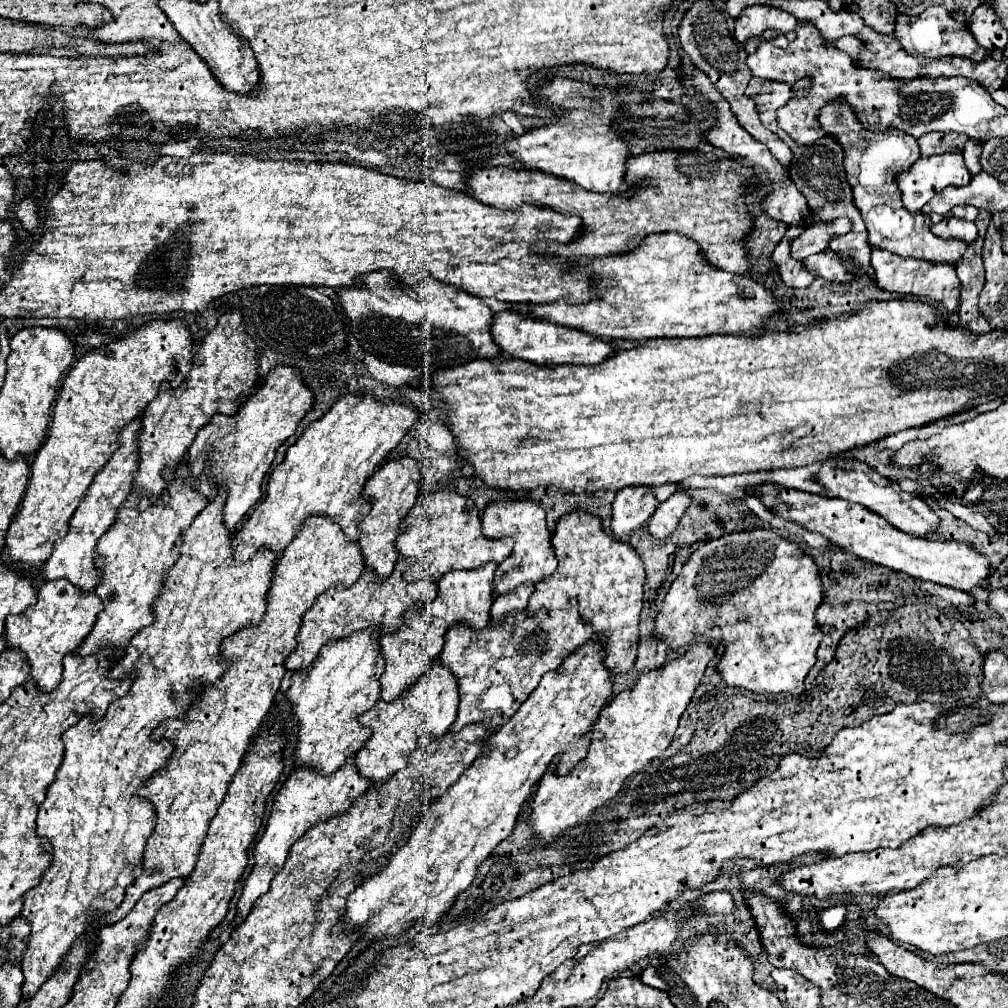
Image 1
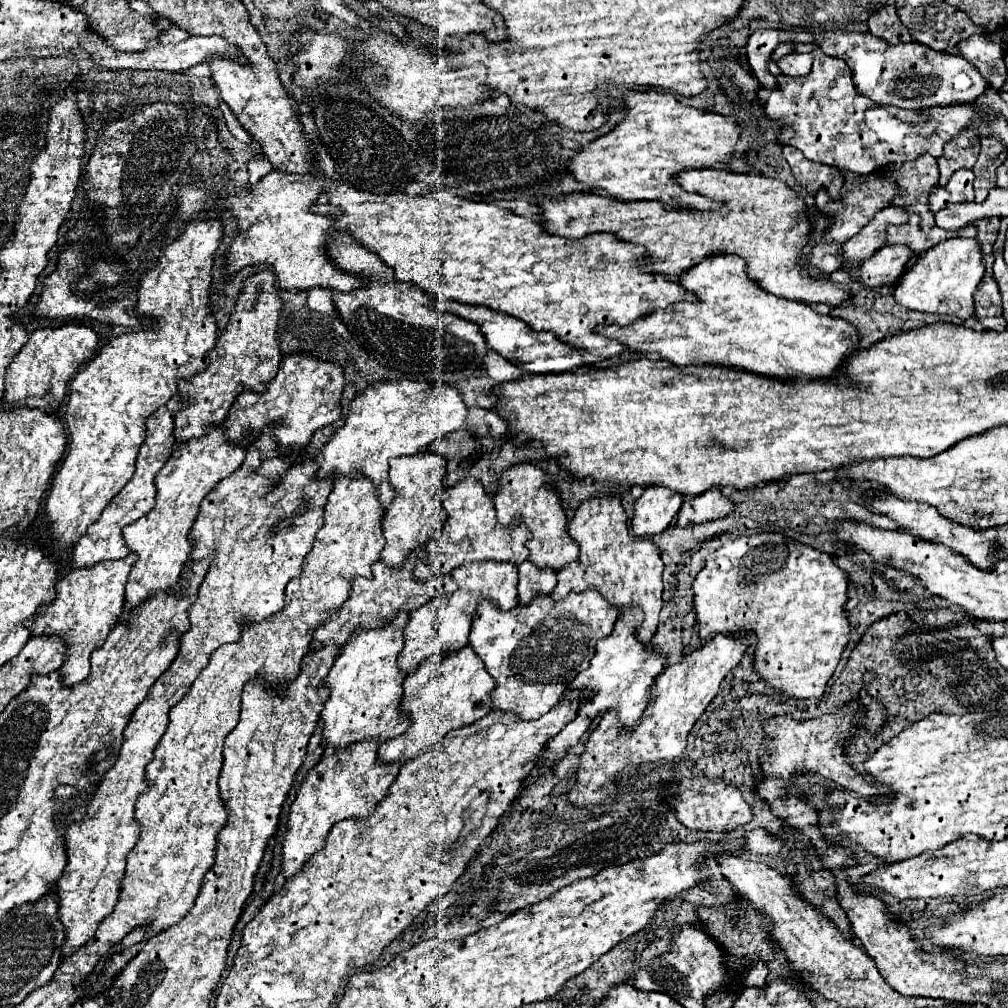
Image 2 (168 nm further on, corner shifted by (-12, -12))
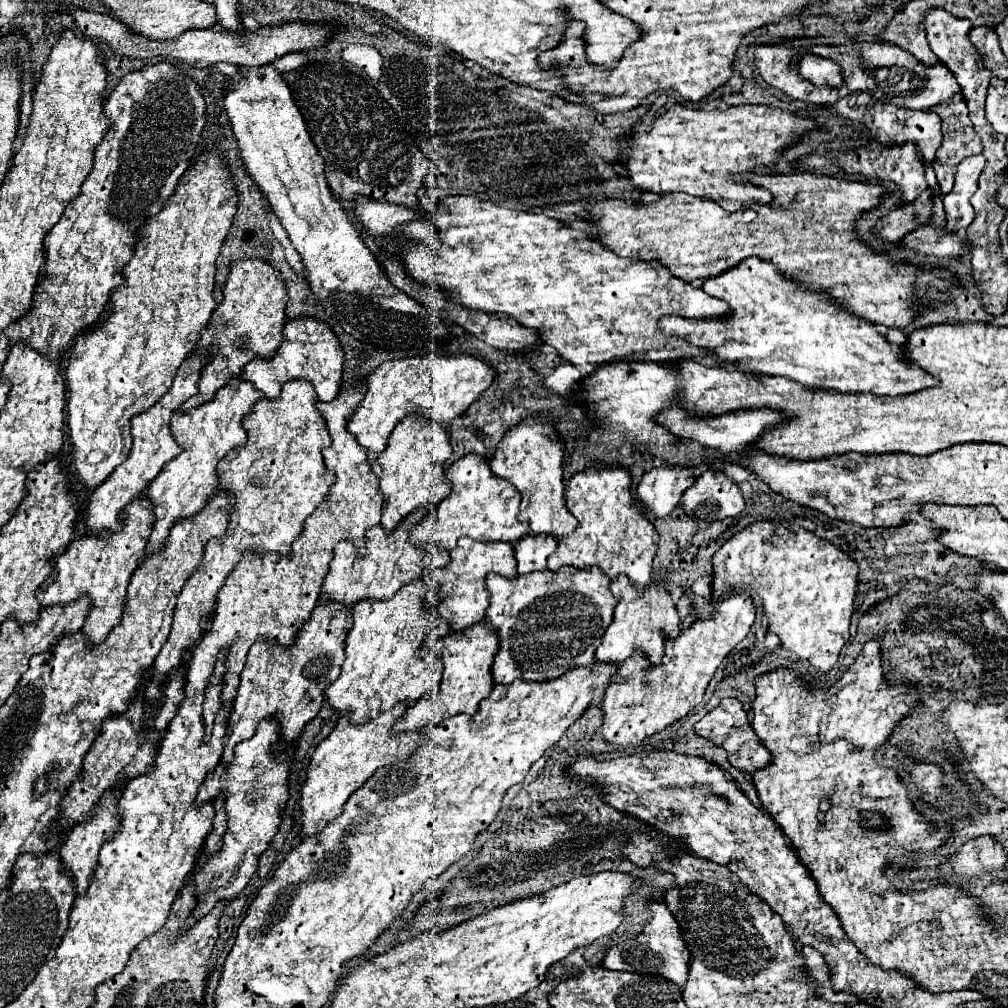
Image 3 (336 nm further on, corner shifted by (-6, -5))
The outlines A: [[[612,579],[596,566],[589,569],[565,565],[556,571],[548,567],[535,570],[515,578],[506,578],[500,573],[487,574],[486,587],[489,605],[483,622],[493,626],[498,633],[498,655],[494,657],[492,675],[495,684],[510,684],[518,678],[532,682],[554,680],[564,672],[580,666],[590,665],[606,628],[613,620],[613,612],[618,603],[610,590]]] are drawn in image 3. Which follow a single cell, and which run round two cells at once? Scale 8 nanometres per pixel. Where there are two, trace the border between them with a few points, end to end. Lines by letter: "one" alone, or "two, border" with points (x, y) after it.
A: one

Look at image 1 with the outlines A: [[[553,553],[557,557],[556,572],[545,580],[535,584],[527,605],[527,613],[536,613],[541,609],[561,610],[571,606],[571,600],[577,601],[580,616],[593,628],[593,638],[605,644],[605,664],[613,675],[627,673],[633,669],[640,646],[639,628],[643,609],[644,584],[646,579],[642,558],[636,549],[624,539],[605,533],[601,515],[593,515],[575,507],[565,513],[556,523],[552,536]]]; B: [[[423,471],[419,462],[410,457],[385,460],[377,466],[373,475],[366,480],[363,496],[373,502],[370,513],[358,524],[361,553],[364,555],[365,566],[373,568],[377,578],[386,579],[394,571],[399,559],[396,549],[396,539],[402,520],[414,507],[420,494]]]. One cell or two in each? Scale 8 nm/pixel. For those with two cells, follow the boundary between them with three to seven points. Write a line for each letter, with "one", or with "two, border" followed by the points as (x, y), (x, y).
A: one
B: one

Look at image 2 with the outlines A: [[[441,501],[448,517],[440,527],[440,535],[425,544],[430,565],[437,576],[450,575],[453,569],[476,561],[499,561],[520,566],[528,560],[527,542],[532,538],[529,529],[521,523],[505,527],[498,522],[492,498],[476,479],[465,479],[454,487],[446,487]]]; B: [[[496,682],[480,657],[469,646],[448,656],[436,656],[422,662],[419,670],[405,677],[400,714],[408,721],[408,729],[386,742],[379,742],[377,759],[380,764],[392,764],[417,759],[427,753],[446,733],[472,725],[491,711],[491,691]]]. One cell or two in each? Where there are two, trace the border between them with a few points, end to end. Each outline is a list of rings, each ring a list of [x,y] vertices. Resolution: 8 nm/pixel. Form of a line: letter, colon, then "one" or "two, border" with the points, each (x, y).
A: one
B: one

